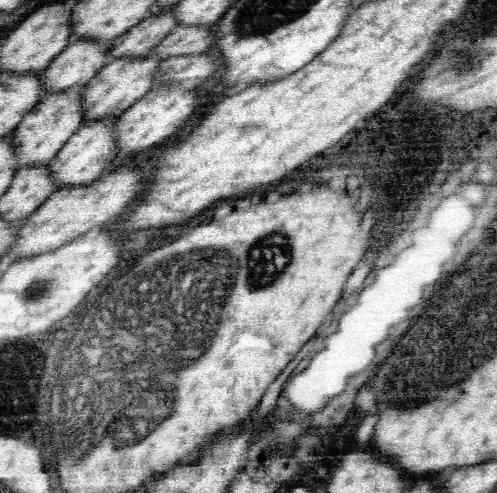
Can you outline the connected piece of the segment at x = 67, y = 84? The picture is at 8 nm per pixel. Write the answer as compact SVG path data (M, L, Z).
M78 41L67 46L40 75L41 95L47 93L63 93L71 87L82 88L92 80L97 72L106 64L109 44L99 45L97 42Z

